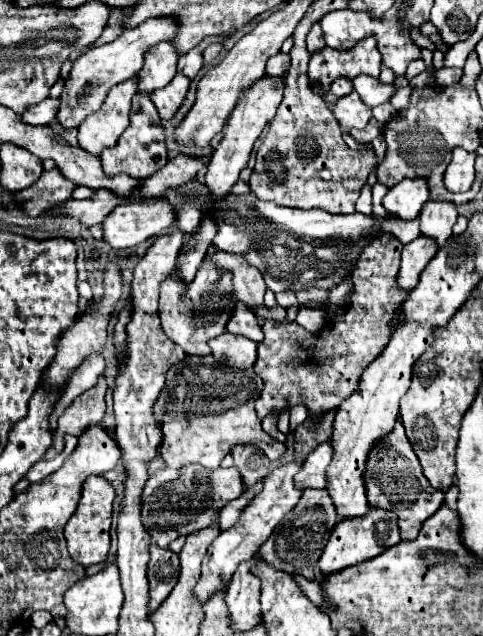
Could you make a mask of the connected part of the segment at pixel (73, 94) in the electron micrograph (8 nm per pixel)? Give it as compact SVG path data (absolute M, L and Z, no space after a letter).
M154 17L154 19L140 23L134 29L126 29L118 39L114 39L106 45L88 49L84 55L80 55L74 61L74 67L66 79L66 87L60 95L62 103L60 103L60 111L58 111L56 119L64 127L78 127L88 115L96 113L102 107L110 87L114 87L126 79L132 79L142 69L144 55L148 53L148 49L152 49L154 45L158 45L162 41L170 41L172 37L176 37L178 29L180 29L180 23L176 23L176 19Z

